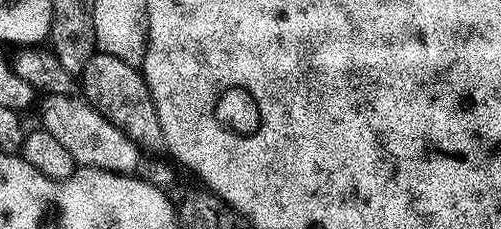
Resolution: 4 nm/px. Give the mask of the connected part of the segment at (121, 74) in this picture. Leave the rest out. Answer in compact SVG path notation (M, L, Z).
M96 51L87 62L87 66L83 66L79 88L82 93L85 91L83 96L87 103L107 122L118 127L140 149L162 147L159 114L155 114L155 104L140 67L123 58L115 58L115 54Z

